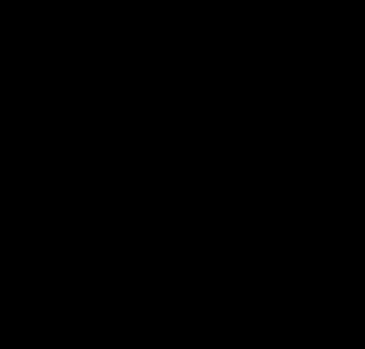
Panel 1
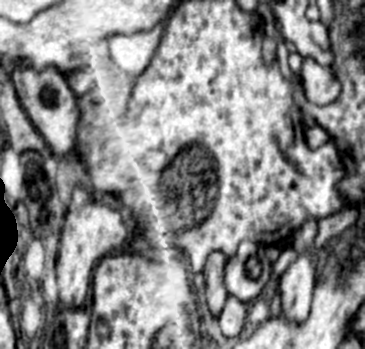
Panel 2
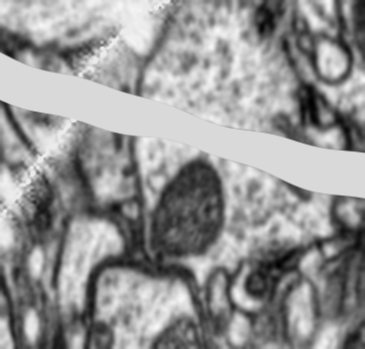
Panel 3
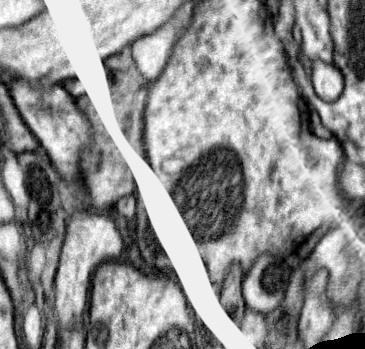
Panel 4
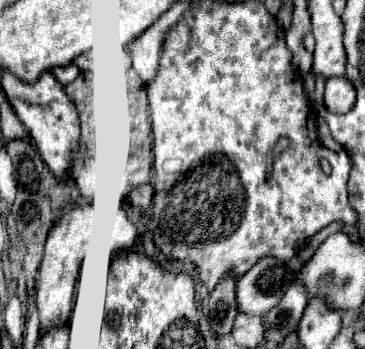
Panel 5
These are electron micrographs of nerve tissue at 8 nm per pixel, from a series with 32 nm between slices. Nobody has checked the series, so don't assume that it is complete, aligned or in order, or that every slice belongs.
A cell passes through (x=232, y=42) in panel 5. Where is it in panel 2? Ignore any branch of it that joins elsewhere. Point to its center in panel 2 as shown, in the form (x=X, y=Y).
(x=222, y=151)

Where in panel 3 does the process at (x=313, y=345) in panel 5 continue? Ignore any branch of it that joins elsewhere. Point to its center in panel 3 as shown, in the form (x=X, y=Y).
(x=300, y=308)

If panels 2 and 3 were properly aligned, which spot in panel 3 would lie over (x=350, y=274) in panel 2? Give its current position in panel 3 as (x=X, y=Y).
(x=352, y=293)

